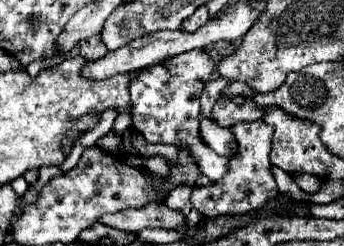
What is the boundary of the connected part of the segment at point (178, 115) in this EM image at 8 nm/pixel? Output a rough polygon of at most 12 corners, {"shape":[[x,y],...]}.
{"shape":[[205,50],[167,58],[133,82],[133,128],[189,150],[217,180],[227,158],[199,136]]}

